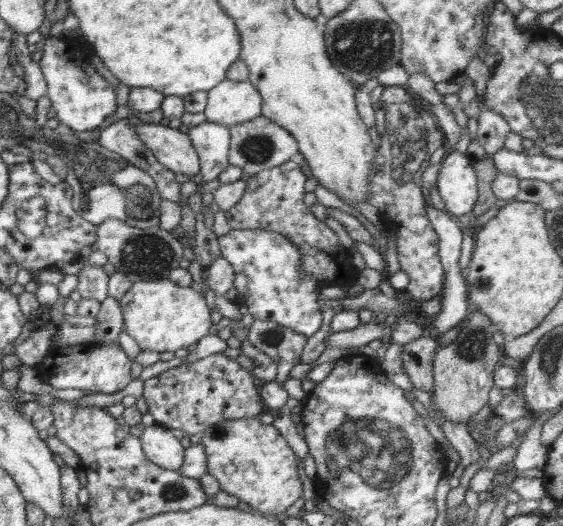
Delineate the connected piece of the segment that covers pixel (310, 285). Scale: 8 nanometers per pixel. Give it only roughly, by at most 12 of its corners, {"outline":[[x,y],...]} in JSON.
{"outline":[[289,237],[218,238],[254,319],[319,330],[318,282]]}

